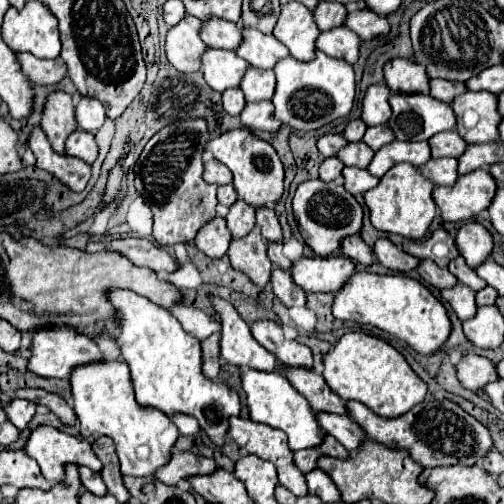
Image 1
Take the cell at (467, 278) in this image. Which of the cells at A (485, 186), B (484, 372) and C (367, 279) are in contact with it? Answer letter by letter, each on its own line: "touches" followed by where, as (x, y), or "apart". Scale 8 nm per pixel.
A: apart
B: apart
C: apart

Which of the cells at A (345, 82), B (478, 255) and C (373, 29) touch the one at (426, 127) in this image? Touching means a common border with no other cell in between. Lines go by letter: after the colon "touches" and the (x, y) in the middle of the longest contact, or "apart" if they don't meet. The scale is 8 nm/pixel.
A: apart
B: apart
C: apart

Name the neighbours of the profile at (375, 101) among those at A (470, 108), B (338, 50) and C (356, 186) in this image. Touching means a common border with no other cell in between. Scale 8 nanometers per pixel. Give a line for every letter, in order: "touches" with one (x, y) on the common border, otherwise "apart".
A: apart
B: apart
C: apart

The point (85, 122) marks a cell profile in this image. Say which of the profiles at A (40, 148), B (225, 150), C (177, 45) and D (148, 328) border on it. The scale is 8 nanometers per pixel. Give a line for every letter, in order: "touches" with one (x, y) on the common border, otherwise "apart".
A: apart
B: apart
C: apart
D: apart

